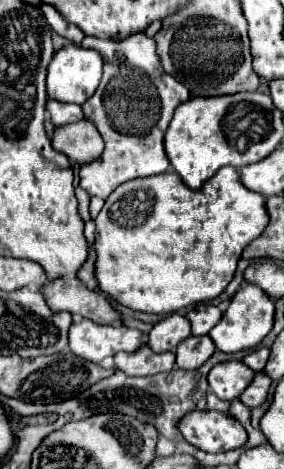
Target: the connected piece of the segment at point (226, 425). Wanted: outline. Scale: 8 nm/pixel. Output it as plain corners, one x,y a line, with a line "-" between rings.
193,411
179,421
179,431
187,443
207,453
231,451
247,441
247,433
237,419
219,411

